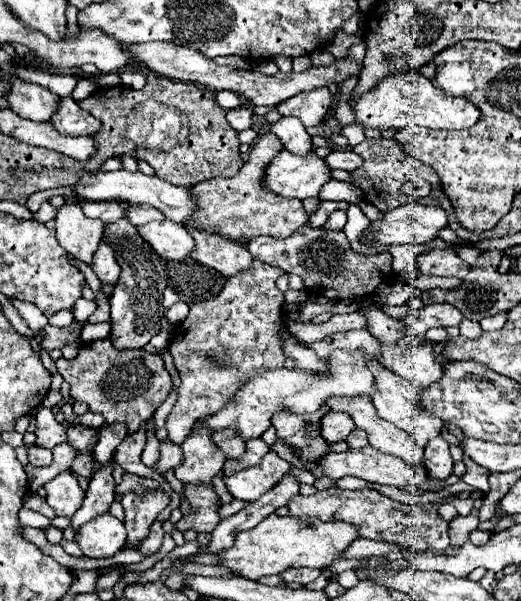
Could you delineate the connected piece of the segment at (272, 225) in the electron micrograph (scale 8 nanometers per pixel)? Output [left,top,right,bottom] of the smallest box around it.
[184,133,308,243]

